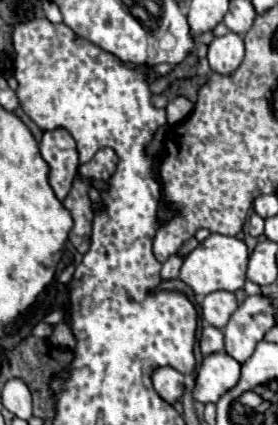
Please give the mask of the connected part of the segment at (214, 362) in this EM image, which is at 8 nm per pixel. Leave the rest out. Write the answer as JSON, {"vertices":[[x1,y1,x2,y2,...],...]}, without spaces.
{"vertices":[[215,352,205,356,195,378,193,398,203,404,217,402,227,390,237,384,239,370,241,364,233,360,227,352]]}

